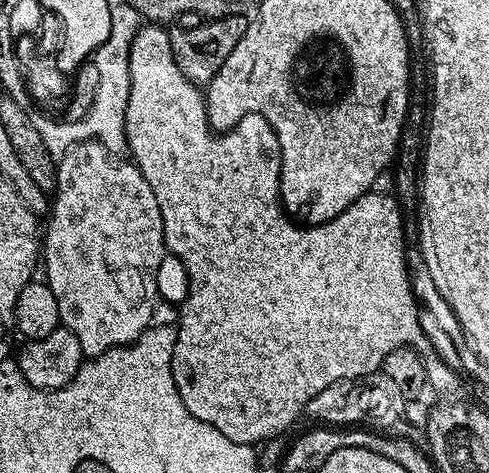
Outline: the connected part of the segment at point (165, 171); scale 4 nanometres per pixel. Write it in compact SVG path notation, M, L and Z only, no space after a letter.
M142 25L133 37L129 49L128 91L125 118L127 154L130 154L128 157L143 176L143 180L151 184L155 200L159 200L166 251L181 261L185 278L189 281L189 291L185 294L185 303L179 306L179 317L175 323L177 339L171 356L171 372L172 389L179 392L191 416L211 424L211 428L223 432L227 440L235 440L248 446L264 444L277 435L284 435L288 426L297 417L302 417L305 405L315 396L319 396L323 388L331 388L331 384L348 378L362 378L378 373L387 355L395 352L395 348L403 348L412 343L413 334L417 336L422 333L418 318L419 303L413 296L414 283L405 282L409 278L409 270L405 267L405 222L401 219L403 207L393 194L370 192L355 200L355 204L339 212L339 216L329 222L318 226L298 224L285 213L285 207L281 205L281 149L277 134L269 121L258 114L248 114L243 116L243 120L239 120L239 124L224 132L210 128L205 111L205 95L183 76L183 72L179 72L179 64L175 64L171 52L169 30L164 25Z

